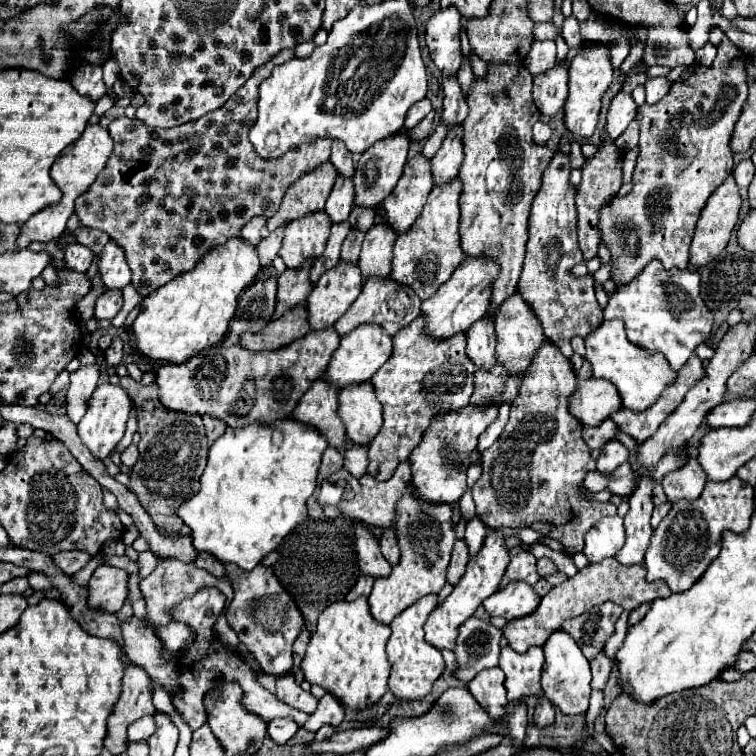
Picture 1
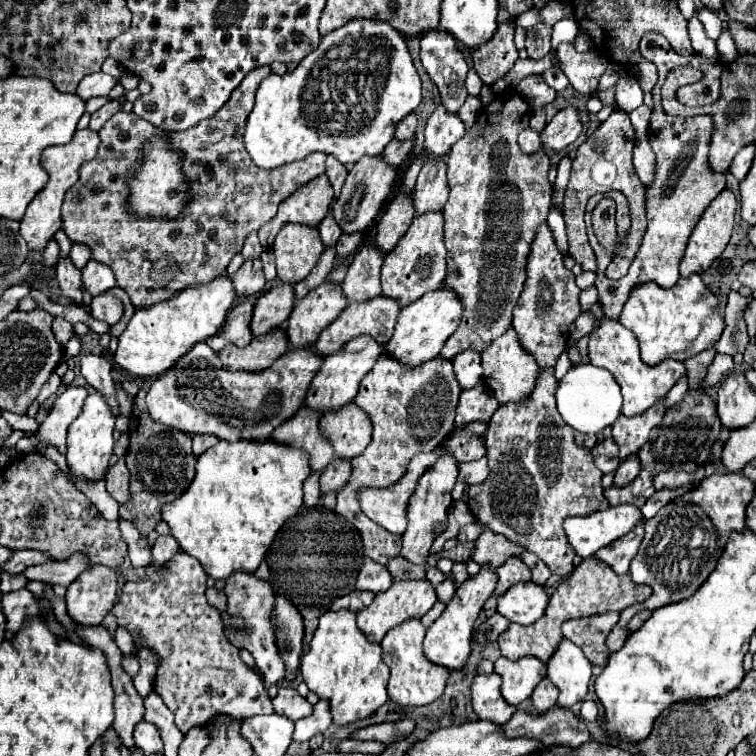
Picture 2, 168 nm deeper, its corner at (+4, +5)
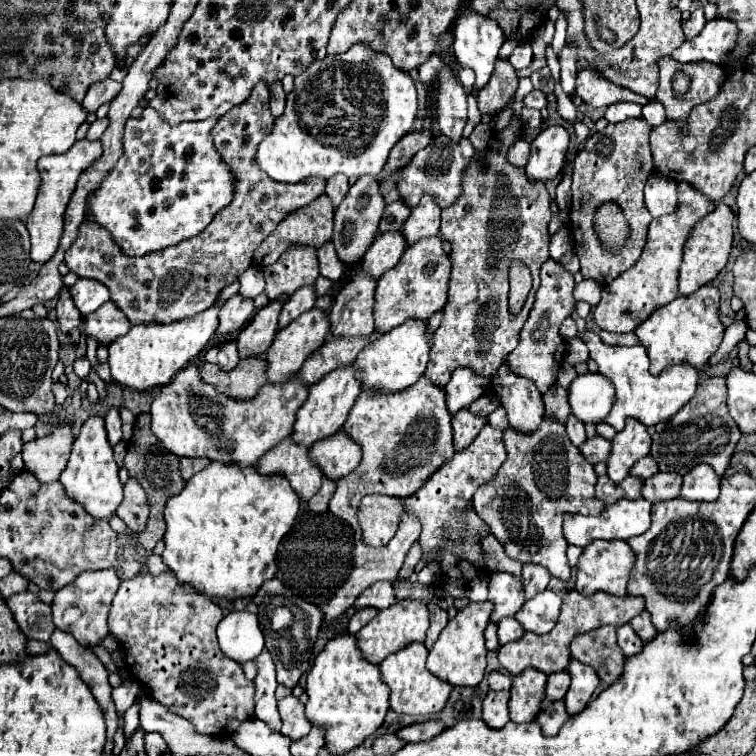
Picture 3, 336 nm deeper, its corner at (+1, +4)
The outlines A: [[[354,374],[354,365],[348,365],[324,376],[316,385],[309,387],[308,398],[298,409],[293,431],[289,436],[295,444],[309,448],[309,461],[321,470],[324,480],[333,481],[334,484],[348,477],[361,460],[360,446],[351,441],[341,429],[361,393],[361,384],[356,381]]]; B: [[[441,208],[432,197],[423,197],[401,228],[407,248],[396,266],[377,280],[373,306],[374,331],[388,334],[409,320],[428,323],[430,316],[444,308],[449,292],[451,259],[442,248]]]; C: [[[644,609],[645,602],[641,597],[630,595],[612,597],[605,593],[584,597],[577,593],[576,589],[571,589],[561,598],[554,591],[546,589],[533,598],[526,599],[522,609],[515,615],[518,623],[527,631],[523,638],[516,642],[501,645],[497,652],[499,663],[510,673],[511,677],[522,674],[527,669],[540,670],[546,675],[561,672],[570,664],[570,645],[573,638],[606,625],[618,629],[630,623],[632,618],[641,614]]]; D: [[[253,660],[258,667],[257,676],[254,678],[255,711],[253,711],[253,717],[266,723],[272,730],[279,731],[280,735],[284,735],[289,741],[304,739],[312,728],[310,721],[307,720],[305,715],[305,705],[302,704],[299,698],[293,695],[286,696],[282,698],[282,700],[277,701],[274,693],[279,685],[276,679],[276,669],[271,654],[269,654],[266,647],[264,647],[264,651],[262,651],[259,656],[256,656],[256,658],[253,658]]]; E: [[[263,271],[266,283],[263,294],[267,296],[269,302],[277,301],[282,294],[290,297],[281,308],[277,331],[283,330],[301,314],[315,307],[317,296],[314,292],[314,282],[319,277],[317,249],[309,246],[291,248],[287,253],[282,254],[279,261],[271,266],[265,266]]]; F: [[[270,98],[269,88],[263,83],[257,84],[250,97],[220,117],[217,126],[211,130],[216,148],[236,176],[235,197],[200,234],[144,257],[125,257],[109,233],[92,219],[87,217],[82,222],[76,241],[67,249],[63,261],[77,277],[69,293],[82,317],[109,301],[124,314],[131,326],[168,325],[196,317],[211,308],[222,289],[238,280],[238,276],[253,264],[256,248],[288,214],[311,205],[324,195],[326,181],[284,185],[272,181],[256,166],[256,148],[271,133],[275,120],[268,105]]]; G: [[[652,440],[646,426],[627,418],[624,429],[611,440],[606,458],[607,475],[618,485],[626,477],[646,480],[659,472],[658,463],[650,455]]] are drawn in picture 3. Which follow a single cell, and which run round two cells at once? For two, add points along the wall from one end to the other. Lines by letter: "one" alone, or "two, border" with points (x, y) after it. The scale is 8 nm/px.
A: two, border (340, 428), (331, 436), (319, 439), (309, 448)
B: two, border (439, 236), (421, 238), (407, 247)
C: two, border (563, 597), (557, 621), (553, 628), (543, 634), (526, 631)
D: two, border (277, 701), (276, 707), (281, 721), (279, 731)
E: two, border (313, 285), (300, 287), (291, 297)
F: two, border (77, 278), (85, 277), (98, 281), (108, 291), (109, 300)
G: two, border (649, 455), (640, 458), (630, 468), (628, 472), (630, 475)

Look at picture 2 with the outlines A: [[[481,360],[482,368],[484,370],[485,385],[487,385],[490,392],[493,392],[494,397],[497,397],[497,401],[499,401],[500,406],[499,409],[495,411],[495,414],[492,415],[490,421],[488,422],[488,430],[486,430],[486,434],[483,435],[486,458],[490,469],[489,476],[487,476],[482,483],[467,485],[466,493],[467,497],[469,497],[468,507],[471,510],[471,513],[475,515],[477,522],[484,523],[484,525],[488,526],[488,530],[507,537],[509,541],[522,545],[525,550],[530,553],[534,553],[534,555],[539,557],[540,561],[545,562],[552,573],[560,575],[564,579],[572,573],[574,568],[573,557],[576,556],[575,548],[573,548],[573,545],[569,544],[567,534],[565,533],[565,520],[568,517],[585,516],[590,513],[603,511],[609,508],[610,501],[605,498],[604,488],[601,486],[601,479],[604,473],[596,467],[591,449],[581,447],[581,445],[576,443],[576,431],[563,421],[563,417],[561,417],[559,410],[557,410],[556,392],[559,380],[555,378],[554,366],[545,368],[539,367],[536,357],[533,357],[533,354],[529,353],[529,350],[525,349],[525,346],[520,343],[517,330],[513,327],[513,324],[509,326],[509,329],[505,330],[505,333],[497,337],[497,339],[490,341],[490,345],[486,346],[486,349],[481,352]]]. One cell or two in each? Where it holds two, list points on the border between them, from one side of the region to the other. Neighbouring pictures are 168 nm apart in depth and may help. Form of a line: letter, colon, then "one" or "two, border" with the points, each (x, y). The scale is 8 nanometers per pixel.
A: two, border (540, 368), (533, 388), (523, 398), (500, 405)

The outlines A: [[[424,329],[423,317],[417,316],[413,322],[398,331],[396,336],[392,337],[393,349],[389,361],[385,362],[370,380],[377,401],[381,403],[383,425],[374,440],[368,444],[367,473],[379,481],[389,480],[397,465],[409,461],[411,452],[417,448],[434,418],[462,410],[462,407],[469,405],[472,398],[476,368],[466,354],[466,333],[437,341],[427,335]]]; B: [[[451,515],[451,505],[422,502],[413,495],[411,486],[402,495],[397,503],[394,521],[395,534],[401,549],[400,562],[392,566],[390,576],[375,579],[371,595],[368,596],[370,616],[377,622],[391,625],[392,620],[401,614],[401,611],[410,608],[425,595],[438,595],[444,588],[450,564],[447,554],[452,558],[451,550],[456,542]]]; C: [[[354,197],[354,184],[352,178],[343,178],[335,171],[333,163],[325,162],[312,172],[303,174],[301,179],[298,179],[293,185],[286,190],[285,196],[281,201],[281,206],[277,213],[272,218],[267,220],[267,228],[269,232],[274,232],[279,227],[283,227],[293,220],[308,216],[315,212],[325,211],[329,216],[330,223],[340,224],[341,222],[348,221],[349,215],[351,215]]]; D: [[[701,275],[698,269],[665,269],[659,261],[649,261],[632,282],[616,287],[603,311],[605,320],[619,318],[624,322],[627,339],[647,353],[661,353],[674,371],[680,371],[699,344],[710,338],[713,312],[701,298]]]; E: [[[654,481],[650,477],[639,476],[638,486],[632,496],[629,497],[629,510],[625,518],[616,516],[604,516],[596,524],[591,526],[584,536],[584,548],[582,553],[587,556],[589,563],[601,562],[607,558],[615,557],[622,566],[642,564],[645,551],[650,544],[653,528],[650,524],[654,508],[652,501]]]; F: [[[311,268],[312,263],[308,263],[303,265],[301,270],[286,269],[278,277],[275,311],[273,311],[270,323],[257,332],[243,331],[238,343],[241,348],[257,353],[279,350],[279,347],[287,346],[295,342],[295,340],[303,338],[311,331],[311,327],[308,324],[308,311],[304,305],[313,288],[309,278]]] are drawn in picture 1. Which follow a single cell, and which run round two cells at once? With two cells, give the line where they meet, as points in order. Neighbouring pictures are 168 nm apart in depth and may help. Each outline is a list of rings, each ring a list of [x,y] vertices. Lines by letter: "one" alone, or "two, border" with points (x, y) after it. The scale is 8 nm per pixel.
A: one
B: one
C: two, border (339, 176), (335, 179), (332, 190), (326, 199), (324, 210)
D: one
E: two, border (624, 519), (625, 541), (614, 554), (615, 556)
F: two, border (303, 305), (296, 305), (271, 321)

